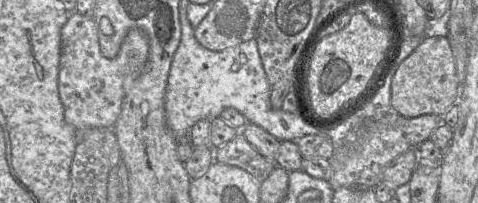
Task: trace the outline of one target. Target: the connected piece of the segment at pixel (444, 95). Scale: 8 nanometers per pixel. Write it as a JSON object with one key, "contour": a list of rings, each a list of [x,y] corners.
{"contour":[[[447,35],[426,36],[397,67],[391,81],[391,109],[404,118],[444,116],[458,102],[454,55]]]}

